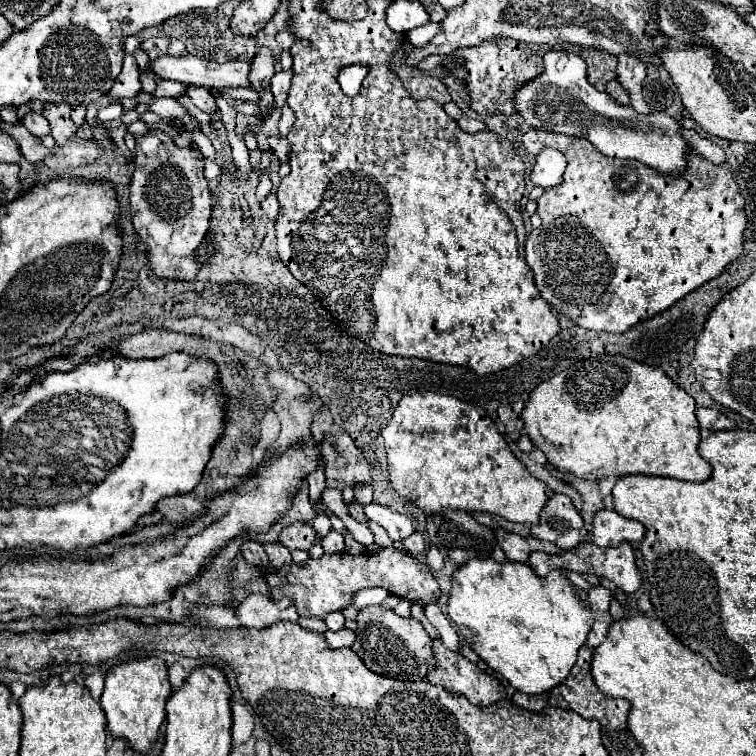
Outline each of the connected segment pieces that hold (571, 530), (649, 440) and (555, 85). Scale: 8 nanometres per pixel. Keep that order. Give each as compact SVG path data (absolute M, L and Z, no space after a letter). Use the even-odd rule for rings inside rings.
M552 494L540 514L540 524L530 528L530 534L538 540L552 542L570 552L580 542L586 542L588 530L582 516L574 508L572 500L564 494Z
M608 356L596 360L576 362L572 368L538 384L526 402L522 422L532 444L542 450L548 462L560 470L570 472L582 480L604 480L608 476L662 476L684 482L704 482L712 468L698 454L700 428L696 420L696 404L682 388L678 388L662 370L638 364L622 356Z
M548 52L546 70L516 94L516 108L532 128L586 138L608 158L638 160L668 176L682 176L688 168L692 148L680 134L680 122L666 112L638 114L632 106L622 106L610 94L598 92L586 80L584 60L572 52Z

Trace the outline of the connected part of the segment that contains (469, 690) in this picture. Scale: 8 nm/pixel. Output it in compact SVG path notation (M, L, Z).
M434 640L432 648L436 654L438 666L430 670L430 674L426 676L426 682L458 692L476 706L490 706L506 698L504 684L498 678L488 676L488 672L480 670L464 656L450 652L448 648L442 646L440 640Z

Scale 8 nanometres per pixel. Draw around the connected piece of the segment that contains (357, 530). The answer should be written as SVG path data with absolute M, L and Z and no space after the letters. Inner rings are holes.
M348 514L348 518L344 520L344 526L348 528L348 532L354 536L354 540L356 542L360 542L362 546L372 546L374 544L374 534L372 534L372 530L368 528L368 524L360 524L360 522L356 522L350 514Z

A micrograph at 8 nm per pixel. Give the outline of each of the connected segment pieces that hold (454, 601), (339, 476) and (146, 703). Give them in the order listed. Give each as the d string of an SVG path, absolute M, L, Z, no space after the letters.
M472 558L464 566L460 566L454 572L454 576L452 576L452 590L450 590L450 600L448 600L448 614L450 614L452 622L459 628L459 634L464 643L474 648L476 654L492 670L500 672L510 682L510 686L514 686L516 690L526 692L526 694L542 694L542 692L548 692L554 686L562 684L566 680L566 676L570 674L572 666L576 664L576 654L578 654L580 646L586 642L586 636L588 636L588 632L592 630L592 624L594 624L594 618L592 618L592 612L588 608L589 603L587 599L587 592L580 590L572 583L570 584L570 580L566 580L566 576L564 576L562 570L558 570L558 574L548 574L546 578L538 578L530 566L522 566L520 562L506 562L506 564L502 564L502 562L494 562L490 558L484 558L484 560L482 558Z
M326 434L322 440L322 454L326 458L326 488L344 490L346 486L370 484L368 462L348 434Z
M158 656L132 660L108 670L100 706L108 720L108 732L118 738L130 738L134 750L146 754L158 738L158 728L164 722L164 704L172 694L166 662Z

